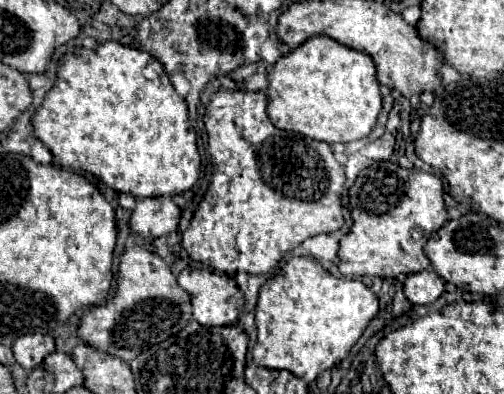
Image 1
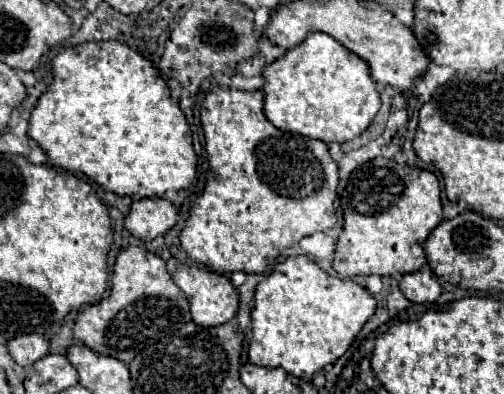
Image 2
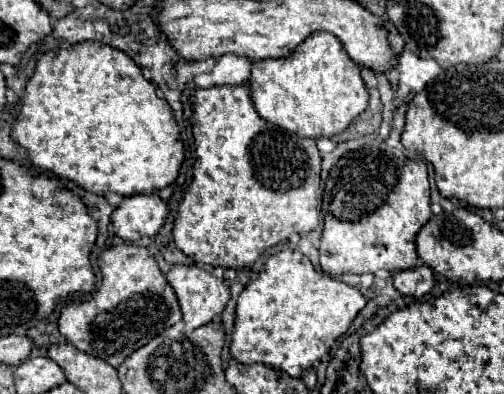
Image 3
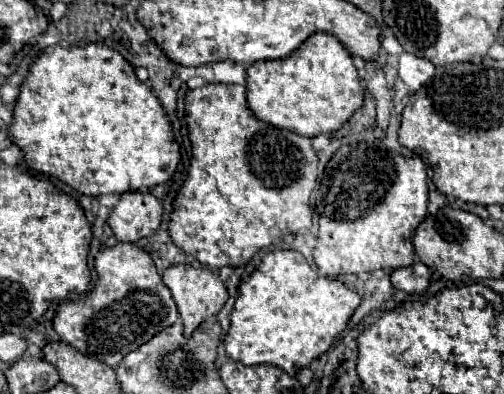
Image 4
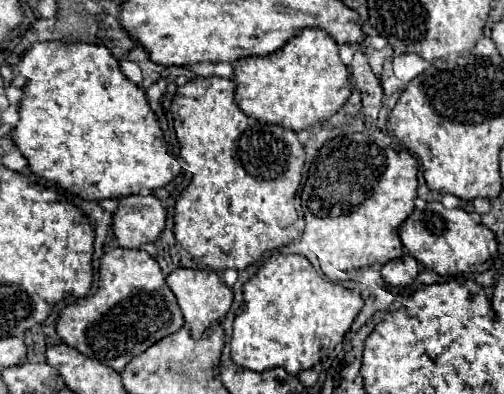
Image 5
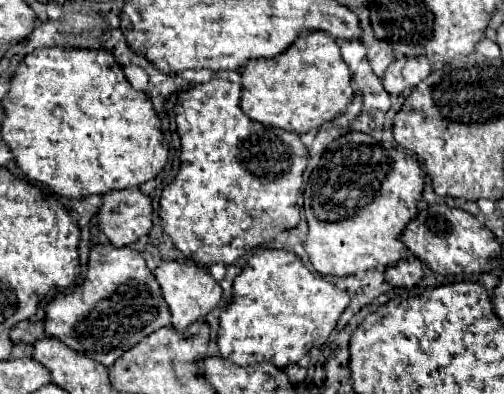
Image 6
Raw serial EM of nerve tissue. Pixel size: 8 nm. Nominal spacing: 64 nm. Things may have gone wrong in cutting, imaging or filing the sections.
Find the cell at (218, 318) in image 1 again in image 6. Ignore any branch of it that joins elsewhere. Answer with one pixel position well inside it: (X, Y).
(191, 292)

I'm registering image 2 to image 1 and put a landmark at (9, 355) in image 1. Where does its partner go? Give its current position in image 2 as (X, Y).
(9, 355)

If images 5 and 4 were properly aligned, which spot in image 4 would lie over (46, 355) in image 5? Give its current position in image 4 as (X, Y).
(38, 351)

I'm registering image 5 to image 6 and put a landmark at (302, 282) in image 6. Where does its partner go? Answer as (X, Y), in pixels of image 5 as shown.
(310, 286)

